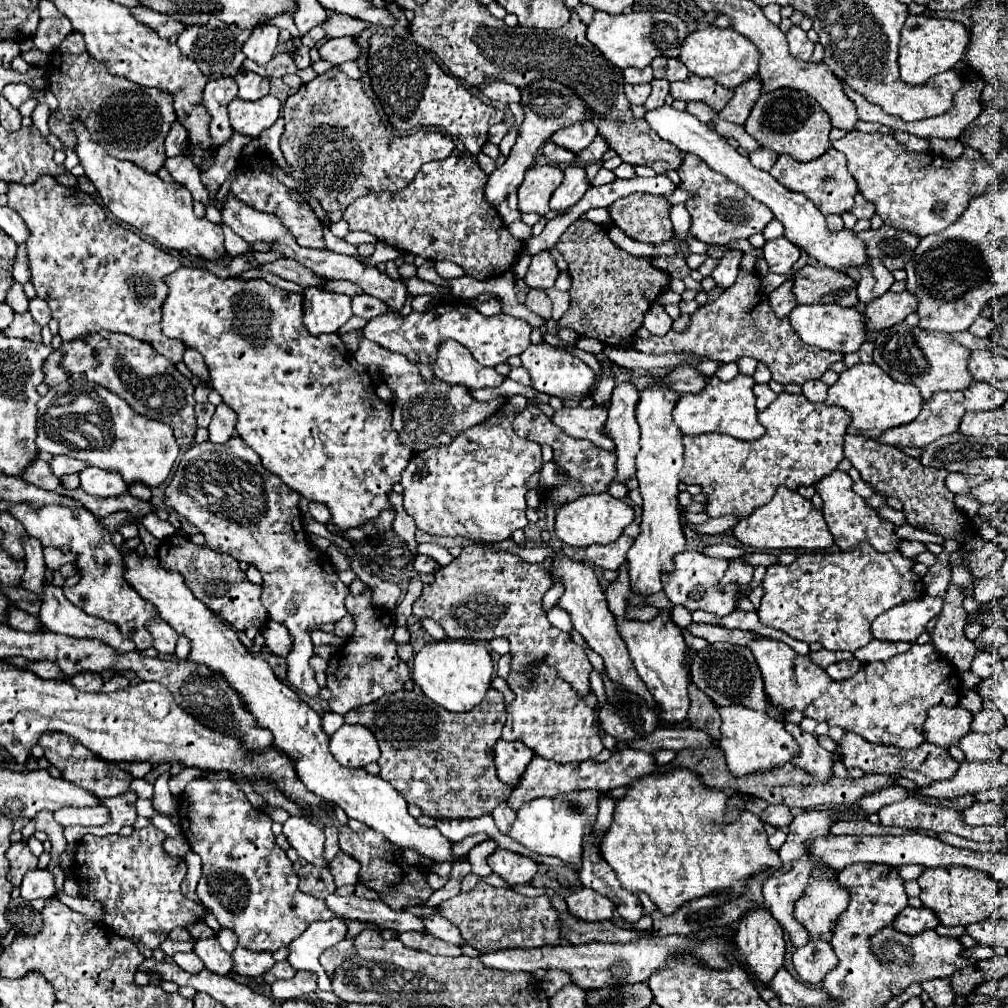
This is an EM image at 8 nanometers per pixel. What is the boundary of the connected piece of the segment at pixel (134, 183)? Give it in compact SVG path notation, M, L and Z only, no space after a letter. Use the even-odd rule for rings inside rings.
M73 119L71 125L73 125L75 137L77 137L75 153L79 155L85 175L93 181L105 207L117 219L129 223L137 231L155 239L165 249L189 251L195 257L227 261L221 225L211 223L209 219L195 217L193 197L187 187L183 187L179 183L165 183L155 173L143 171L141 167L135 167L135 163L131 163L131 161L121 161L121 159L107 155L99 143L91 141L89 133L85 131L83 123L79 123L79 119Z

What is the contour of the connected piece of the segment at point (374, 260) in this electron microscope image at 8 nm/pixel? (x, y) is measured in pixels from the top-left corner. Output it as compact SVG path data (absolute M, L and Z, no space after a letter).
M377 241L377 245L375 245L375 253L373 255L369 255L369 257L361 257L361 255L353 255L359 263L363 263L363 265L367 265L367 267L377 267L379 263L387 263L387 261L395 261L397 257L401 257L403 253L399 251L399 249L395 249L395 247L391 247L391 245L387 245L387 243L383 243L383 241Z

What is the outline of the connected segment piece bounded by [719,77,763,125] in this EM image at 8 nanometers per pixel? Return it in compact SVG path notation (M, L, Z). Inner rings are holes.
M755 77L745 81L743 85L735 87L735 93L733 93L731 101L727 103L727 107L723 111L719 111L719 117L727 119L731 123L743 125L745 119L749 117L749 113L751 113L751 107L755 105L757 97L761 95L761 87L763 85Z

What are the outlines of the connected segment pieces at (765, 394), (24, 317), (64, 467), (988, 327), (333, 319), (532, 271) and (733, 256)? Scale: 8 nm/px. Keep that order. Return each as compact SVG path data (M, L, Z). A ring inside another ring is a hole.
M755 385L753 391L755 391L755 397L757 397L757 409L759 409L759 411L767 409L767 407L775 401L775 397L777 397L777 395L769 389L769 385Z
M17 313L13 323L3 331L7 337L21 337L29 341L41 341L41 327L33 321L31 313Z
M55 455L49 465L51 465L51 469L55 471L57 477L63 477L63 475L69 475L69 473L79 473L81 469L87 467L87 463L83 463L79 459L63 457L63 455Z
M977 317L975 323L969 327L969 331L973 335L977 335L977 337L989 337L991 331L993 331L993 327L995 327L993 319L989 319L989 317Z
M307 287L303 295L303 325L311 335L335 333L353 317L351 297L319 287Z
M541 251L541 253L533 255L533 261L525 275L525 281L529 287L547 289L547 287L553 287L557 275L559 275L557 261L553 259L553 255L549 251Z
M731 249L727 255L723 255L723 259L719 261L717 269L711 273L711 277L717 283L717 287L727 289L727 287L731 287L731 283L735 283L737 273L739 273L741 257L743 257L743 251L739 251L739 249Z

